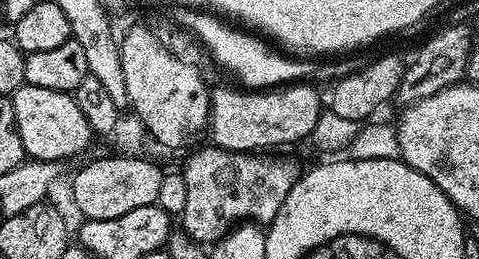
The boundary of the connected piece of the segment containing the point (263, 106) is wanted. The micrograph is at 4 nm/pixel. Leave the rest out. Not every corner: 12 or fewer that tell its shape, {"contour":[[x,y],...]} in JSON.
{"contour":[[312,83],[213,88],[208,135],[260,153],[312,133]]}

